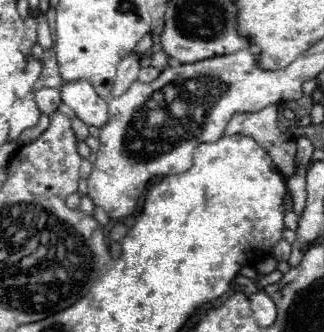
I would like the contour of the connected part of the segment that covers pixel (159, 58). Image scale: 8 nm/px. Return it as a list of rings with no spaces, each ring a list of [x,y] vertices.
[[[152,52],[140,58],[140,66],[154,66],[158,70],[164,70],[168,66],[168,58],[164,52]]]

